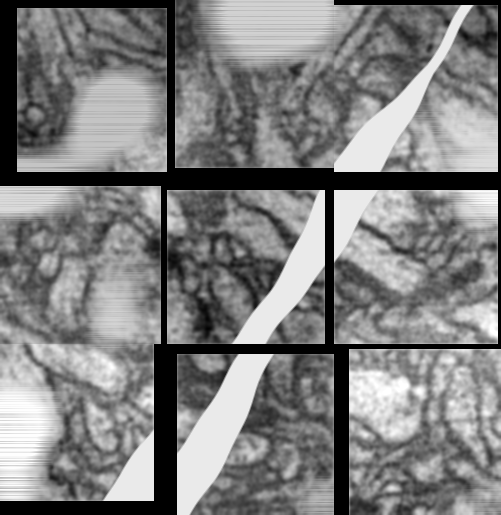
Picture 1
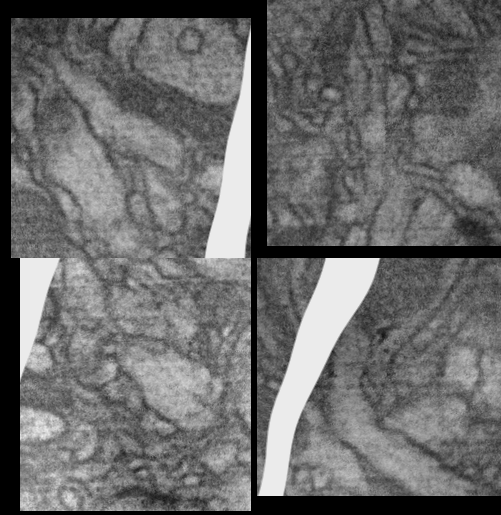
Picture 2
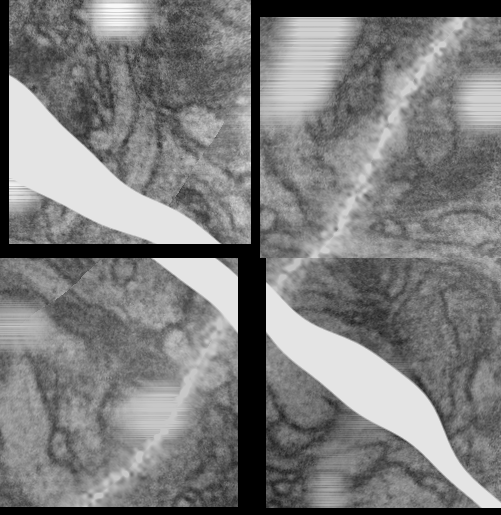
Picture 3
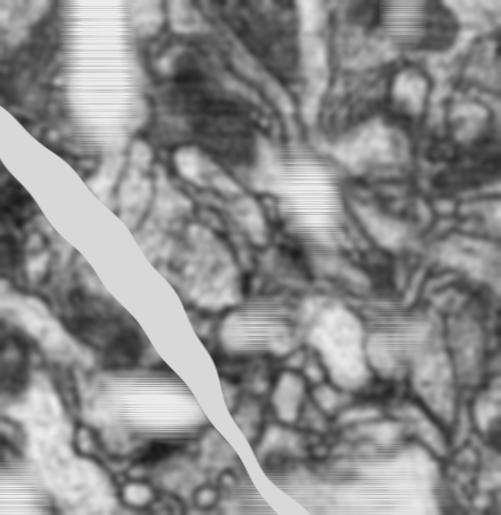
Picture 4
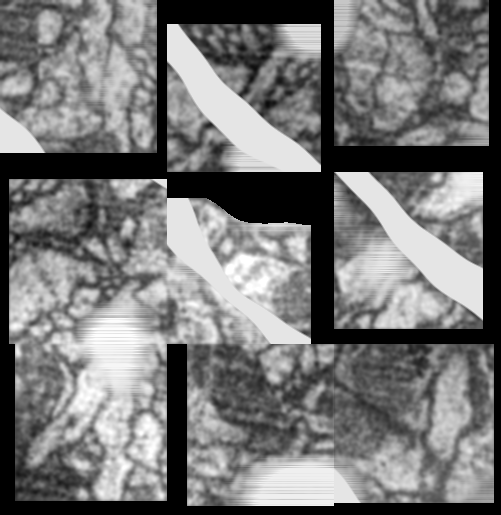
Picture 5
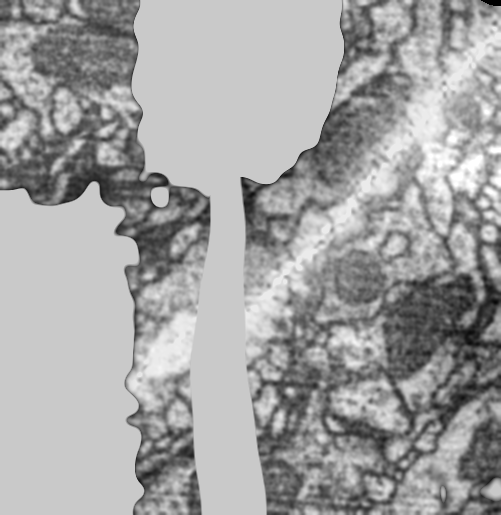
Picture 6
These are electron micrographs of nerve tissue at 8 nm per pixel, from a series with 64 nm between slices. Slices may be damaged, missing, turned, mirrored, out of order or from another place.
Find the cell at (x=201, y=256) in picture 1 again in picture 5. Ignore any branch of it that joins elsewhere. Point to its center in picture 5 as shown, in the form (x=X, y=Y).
(x=22, y=84)

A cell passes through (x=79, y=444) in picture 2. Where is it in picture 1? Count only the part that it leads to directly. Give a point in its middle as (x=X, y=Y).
(x=287, y=460)

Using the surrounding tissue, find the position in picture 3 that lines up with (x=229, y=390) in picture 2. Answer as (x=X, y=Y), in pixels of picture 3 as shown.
(x=404, y=348)

